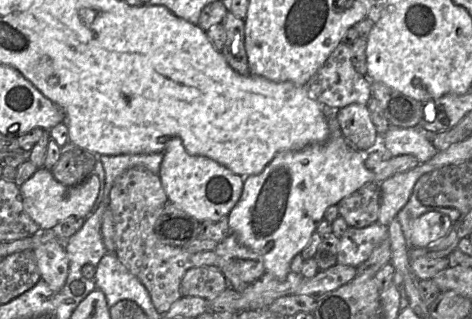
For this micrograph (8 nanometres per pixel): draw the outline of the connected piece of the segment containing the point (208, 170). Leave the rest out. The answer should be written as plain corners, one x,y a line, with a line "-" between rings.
179,137
171,138
163,151
158,176
168,198
199,223
209,220
218,221
226,217
237,204
243,190
244,178
223,165
206,157
190,155

